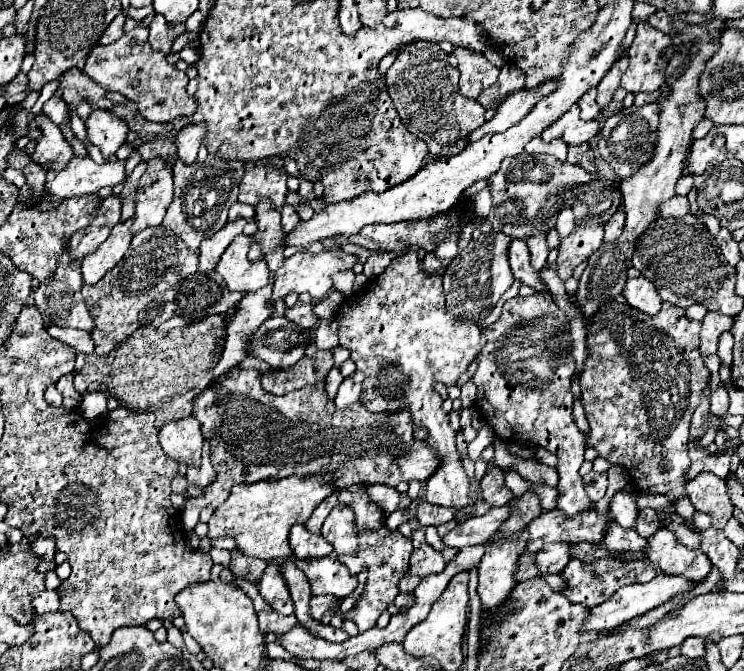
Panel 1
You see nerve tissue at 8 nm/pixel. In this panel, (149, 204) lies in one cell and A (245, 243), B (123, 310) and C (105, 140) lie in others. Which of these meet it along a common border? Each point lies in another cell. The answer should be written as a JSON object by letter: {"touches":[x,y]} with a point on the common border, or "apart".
{"A":"apart","B":{"touches":[147,228]},"C":"apart"}

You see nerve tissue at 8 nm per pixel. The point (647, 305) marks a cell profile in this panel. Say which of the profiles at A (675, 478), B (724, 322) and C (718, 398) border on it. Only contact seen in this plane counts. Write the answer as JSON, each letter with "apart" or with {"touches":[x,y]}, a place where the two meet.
{"A":{"touches":[644,311]},"B":"apart","C":"apart"}

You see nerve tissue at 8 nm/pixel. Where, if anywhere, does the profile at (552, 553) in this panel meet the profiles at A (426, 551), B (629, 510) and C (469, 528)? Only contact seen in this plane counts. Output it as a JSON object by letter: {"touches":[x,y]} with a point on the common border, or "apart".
{"A":"apart","B":"apart","C":"apart"}

